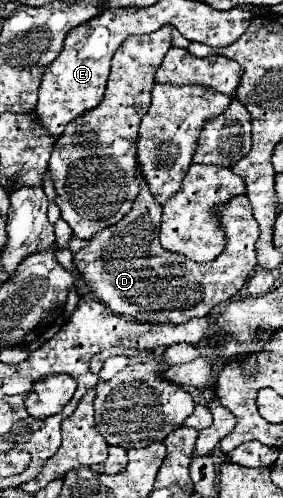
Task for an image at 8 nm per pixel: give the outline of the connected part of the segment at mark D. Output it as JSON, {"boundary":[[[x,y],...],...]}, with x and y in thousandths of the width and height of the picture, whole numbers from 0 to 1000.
{"boundary":[[[484,335],[491,392],[470,404],[470,420],[406,452],[343,468],[300,500],[286,500],[258,528],[329,580],[329,588],[420,633],[463,633],[484,645],[541,649],[654,649],[682,637],[739,633],[739,624],[830,592],[887,544],[901,540],[901,484],[915,476],[915,452],[894,436],[894,416],[873,396],[823,396],[823,404],[781,412],[767,440],[795,460],[795,500],[781,516],[739,528],[696,528],[650,512],[583,502],[562,484],[562,458],[576,420],[534,396],[519,363]]]}

